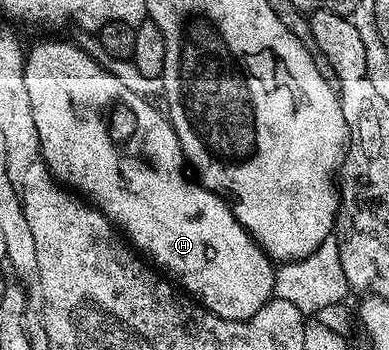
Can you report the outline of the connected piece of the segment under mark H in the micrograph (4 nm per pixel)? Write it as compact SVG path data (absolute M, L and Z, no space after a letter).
M39 41L32 49L28 48L26 50L25 56L24 81L26 90L29 91L33 122L36 123L37 135L40 139L41 160L47 166L48 171L55 176L56 181L86 199L96 209L100 209L111 220L112 225L123 234L124 238L140 254L146 255L160 270L170 274L194 300L198 301L204 309L208 309L213 315L217 315L221 319L248 321L265 302L271 300L274 294L276 266L271 258L267 256L267 252L251 238L250 233L247 233L245 227L235 218L230 205L213 191L209 191L199 184L198 180L189 176L188 170L185 168L181 143L177 139L174 127L171 126L170 120L160 110L159 114L150 105L152 102L146 96L136 93L134 88L130 84L126 85L117 74L102 69L81 46L70 45L67 41Z

